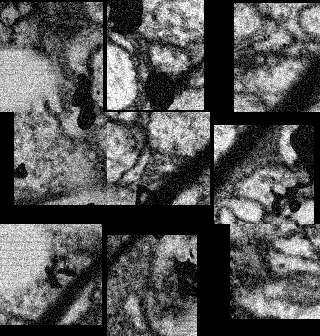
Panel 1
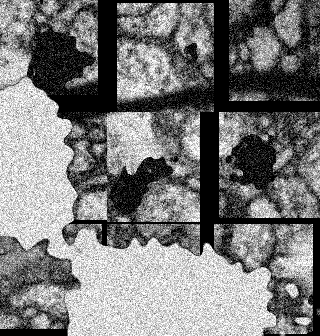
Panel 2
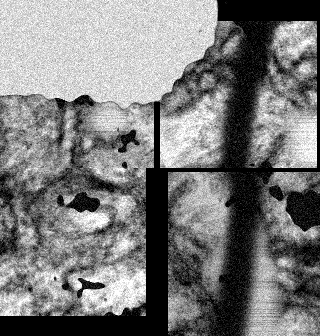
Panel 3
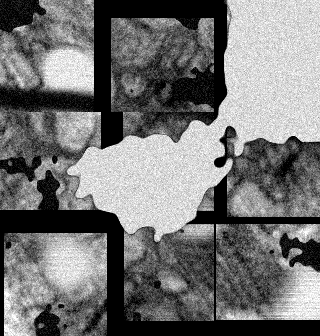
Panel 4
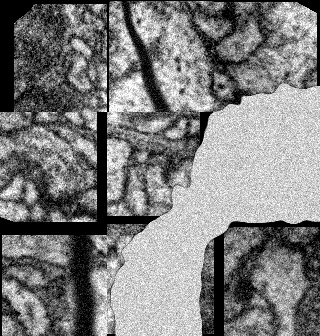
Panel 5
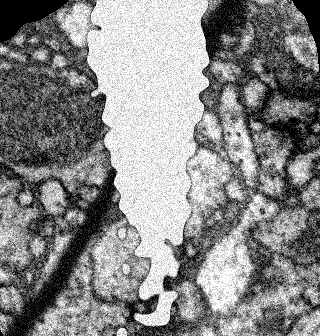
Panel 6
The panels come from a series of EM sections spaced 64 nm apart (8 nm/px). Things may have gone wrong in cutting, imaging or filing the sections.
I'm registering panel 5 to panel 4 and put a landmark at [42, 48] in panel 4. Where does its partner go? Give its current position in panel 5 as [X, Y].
[246, 292]

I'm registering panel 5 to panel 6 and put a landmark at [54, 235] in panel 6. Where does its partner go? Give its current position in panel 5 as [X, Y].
[216, 103]

